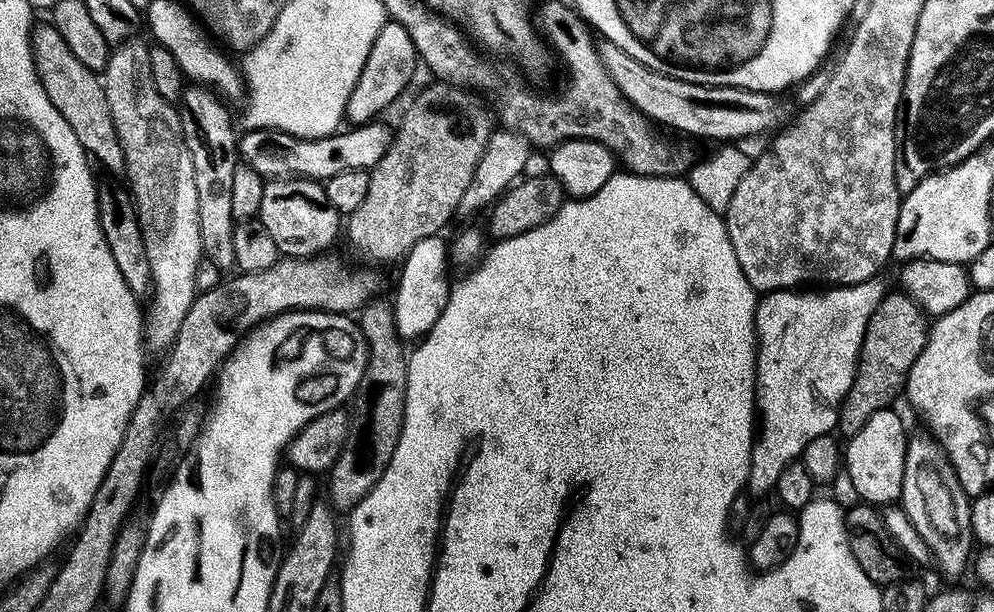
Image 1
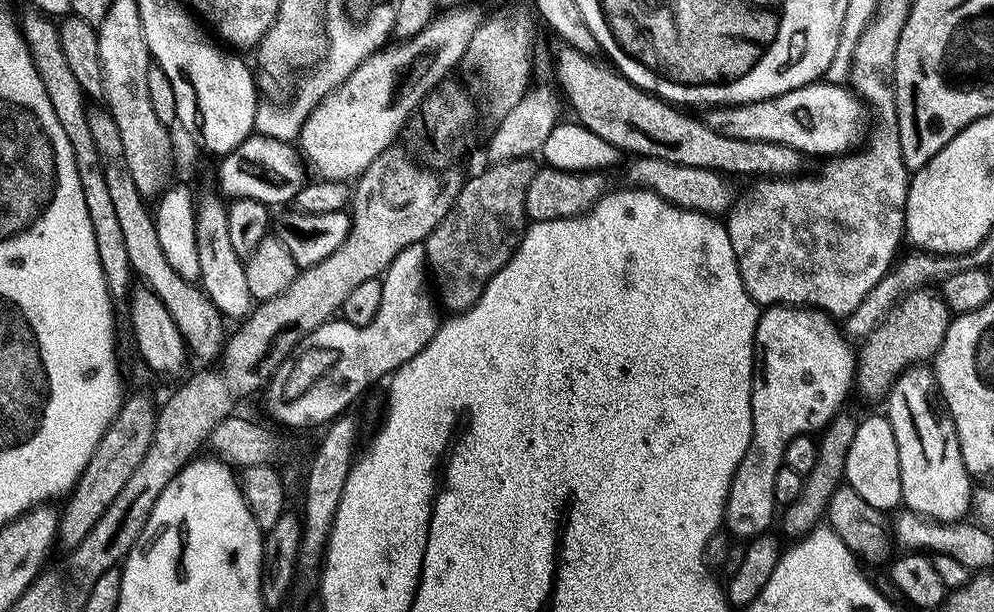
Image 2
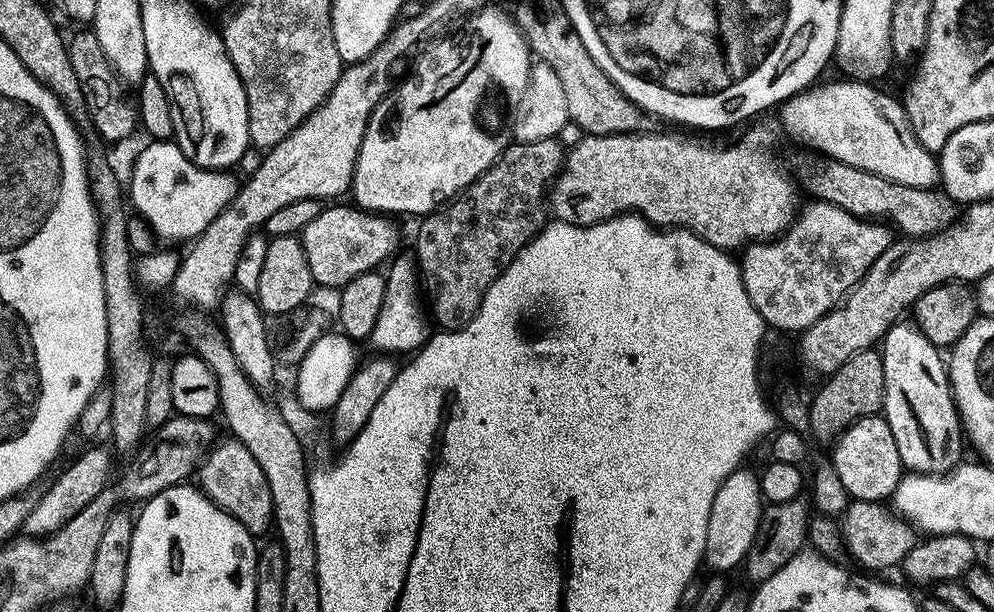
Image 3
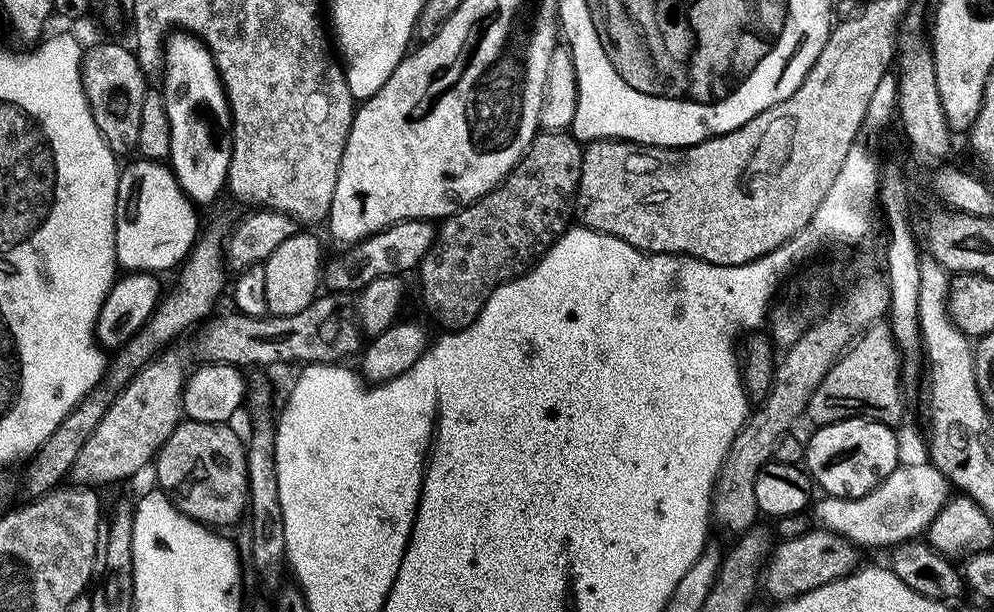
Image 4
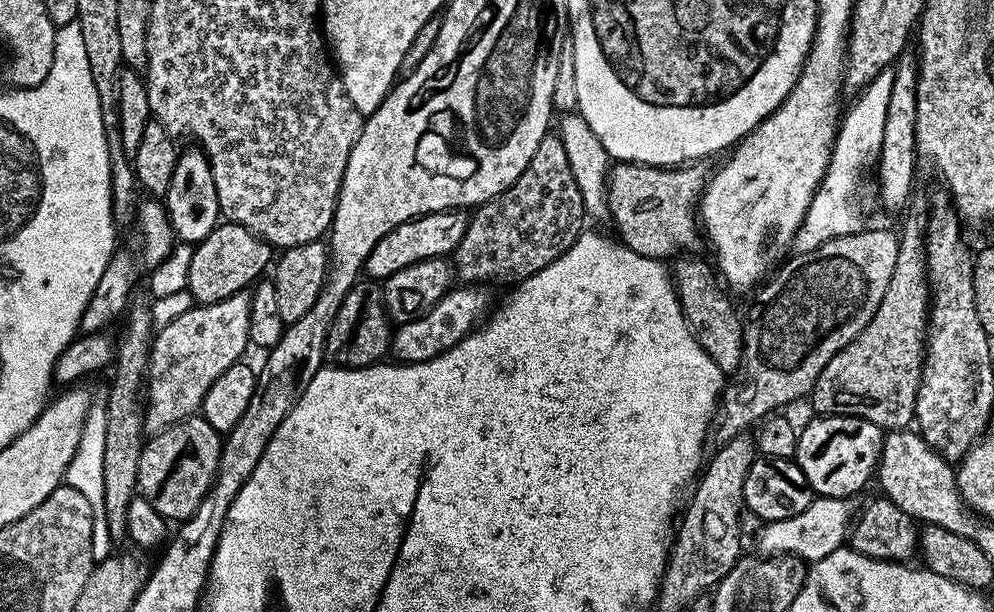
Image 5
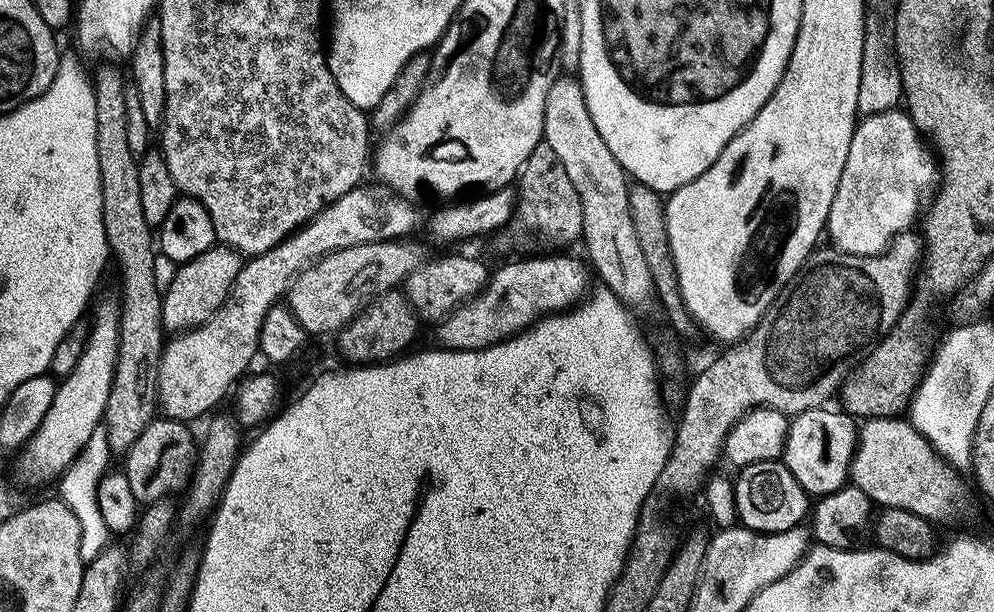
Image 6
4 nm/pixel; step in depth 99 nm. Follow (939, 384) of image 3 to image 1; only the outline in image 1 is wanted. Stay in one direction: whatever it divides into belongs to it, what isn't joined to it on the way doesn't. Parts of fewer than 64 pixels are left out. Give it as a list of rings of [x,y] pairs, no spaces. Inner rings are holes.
[[[909,435],[906,466],[902,478],[902,494],[898,504],[906,510],[906,518],[914,522],[914,530],[922,534],[922,542],[932,555],[932,564],[944,576],[960,576],[969,571],[974,550],[970,510],[972,500],[964,493],[954,474],[948,456],[931,435]]]

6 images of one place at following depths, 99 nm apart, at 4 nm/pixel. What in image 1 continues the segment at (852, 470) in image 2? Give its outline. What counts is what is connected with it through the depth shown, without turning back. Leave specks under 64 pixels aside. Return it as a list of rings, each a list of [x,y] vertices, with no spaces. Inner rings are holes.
[[[892,408],[878,410],[878,414],[870,414],[870,422],[858,430],[858,434],[847,437],[846,447],[842,452],[842,468],[848,472],[848,480],[852,488],[857,492],[859,499],[865,504],[873,506],[892,506],[899,501],[902,494],[902,478],[906,466],[906,450],[908,449],[909,429],[904,429],[904,420]]]

